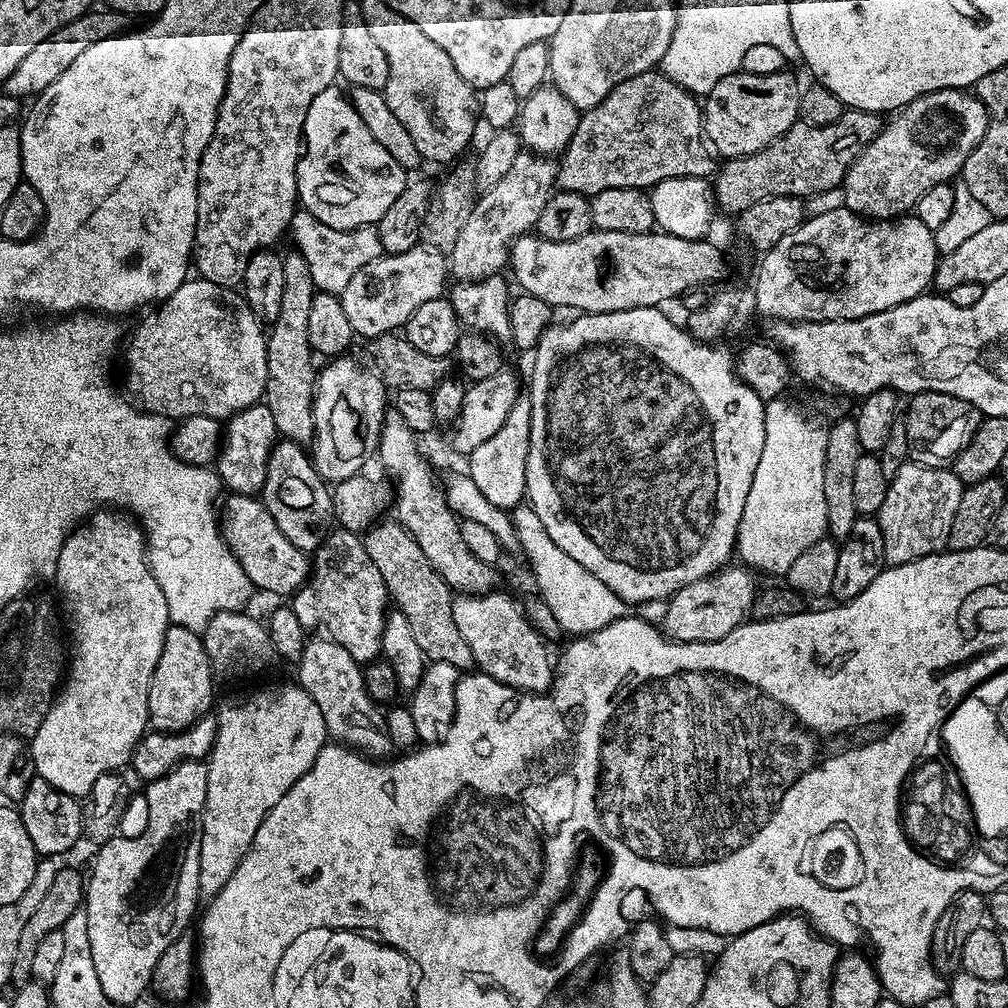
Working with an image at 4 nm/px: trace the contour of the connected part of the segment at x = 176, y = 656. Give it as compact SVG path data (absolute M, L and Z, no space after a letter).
M177 624L169 626L148 691L151 727L158 732L181 732L198 722L198 718L209 715L208 676L208 655L202 647L201 633L191 632Z

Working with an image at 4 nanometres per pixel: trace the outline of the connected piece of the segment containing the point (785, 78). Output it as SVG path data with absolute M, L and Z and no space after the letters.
M737 70L731 72L726 78L722 78L713 88L706 93L702 100L702 135L710 145L711 151L715 153L717 157L724 160L737 160L739 156L749 156L755 152L761 152L763 148L768 148L772 143L780 136L785 136L791 128L801 119L800 115L800 93L802 91L802 84L796 81L796 76L790 70L783 70L772 74L752 74Z

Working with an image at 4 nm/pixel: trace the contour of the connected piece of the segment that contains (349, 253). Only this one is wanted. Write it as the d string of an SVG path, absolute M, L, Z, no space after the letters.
M297 210L292 215L290 236L296 239L295 251L306 258L306 266L310 266L316 287L322 292L338 294L346 290L346 282L350 282L362 266L374 262L382 254L380 234L375 227L349 228L343 232L326 226L307 210Z

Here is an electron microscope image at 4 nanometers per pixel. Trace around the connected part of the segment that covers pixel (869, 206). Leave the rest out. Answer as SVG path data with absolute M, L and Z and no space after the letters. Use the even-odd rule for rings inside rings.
M968 90L928 92L899 109L865 146L844 176L844 205L865 219L895 219L915 209L931 187L961 175L969 154L988 129L988 108Z

